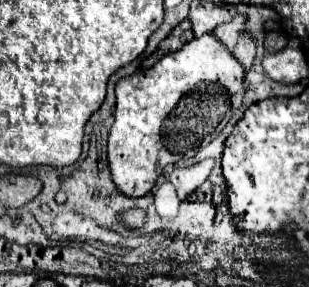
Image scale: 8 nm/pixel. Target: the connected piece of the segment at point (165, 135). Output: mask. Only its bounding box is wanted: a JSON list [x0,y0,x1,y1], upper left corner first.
[108,34,244,198]

